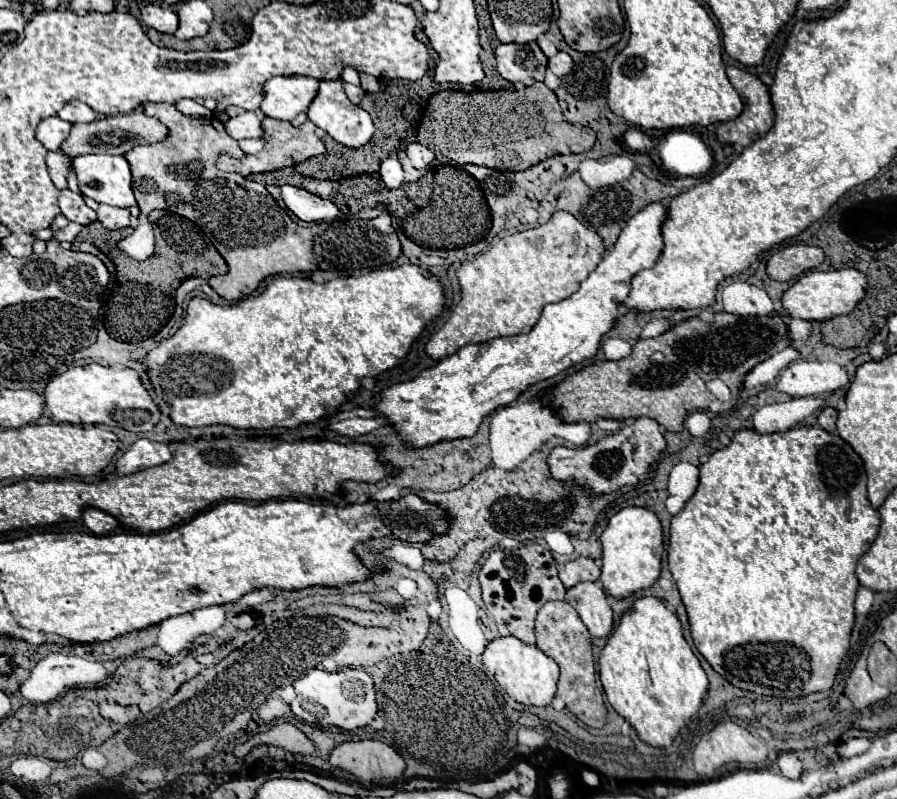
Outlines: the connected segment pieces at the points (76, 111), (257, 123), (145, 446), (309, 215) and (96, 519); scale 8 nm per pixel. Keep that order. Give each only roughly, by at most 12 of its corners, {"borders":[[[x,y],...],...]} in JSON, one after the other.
{"borders":[[[83,102],[65,104],[59,114],[71,124],[93,122],[97,114]],[[257,112],[229,118],[225,130],[235,140],[263,134]],[[139,438],[117,460],[127,476],[171,460],[167,442]],[[281,186],[287,208],[303,222],[331,222],[339,208],[297,186]],[[85,508],[83,522],[97,536],[119,526],[111,514]]]}

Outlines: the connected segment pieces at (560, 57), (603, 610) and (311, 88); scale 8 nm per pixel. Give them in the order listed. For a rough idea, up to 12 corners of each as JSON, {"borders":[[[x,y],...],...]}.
{"borders":[[[567,52],[549,60],[549,70],[557,76],[569,74],[573,60]],[[579,582],[565,598],[593,638],[613,630],[613,612],[597,582]],[[277,76],[265,82],[261,112],[291,122],[317,94],[319,80]]]}

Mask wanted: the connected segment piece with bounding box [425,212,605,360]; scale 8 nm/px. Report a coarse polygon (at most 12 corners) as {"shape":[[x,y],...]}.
{"shape":[[569,212],[459,266],[461,300],[425,344],[527,334],[597,268]]}

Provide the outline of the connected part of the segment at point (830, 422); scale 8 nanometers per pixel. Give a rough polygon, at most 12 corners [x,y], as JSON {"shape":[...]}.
{"shape":[[823,408],[817,422],[825,432],[835,432],[837,410]]}

